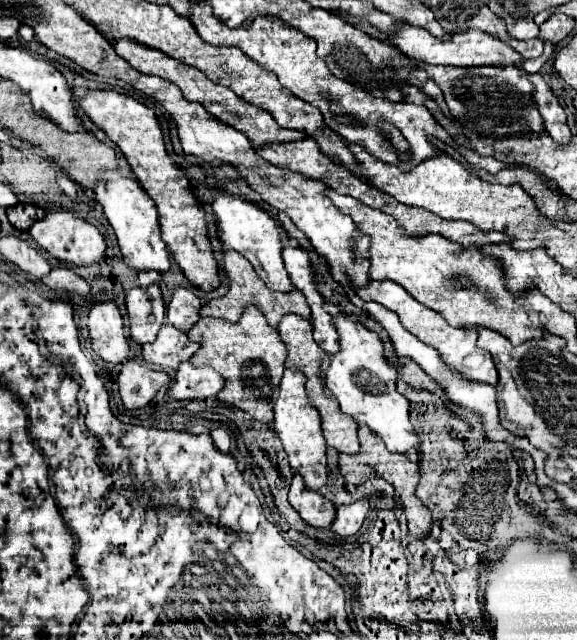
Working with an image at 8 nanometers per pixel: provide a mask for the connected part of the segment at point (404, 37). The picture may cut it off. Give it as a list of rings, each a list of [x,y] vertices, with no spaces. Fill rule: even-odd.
[[[403,23],[403,29],[399,29],[399,37],[387,37],[389,43],[397,45],[407,57],[419,57],[419,61],[427,61],[429,65],[455,65],[455,67],[477,67],[477,65],[515,65],[521,61],[521,55],[515,53],[507,43],[499,41],[497,37],[491,37],[489,33],[467,29],[463,33],[453,33],[449,41],[443,41],[439,37],[433,37],[423,27],[411,27]]]

